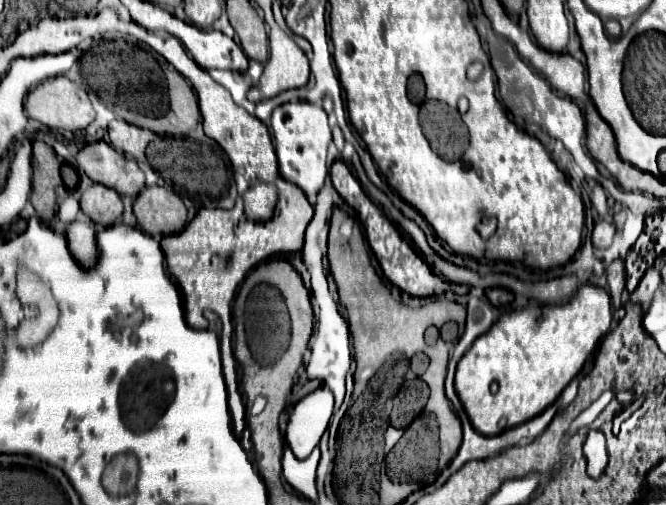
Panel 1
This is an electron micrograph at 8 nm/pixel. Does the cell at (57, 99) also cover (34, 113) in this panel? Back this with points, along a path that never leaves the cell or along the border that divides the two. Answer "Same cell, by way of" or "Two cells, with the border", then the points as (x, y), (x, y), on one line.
Same cell, by way of (46, 102)

